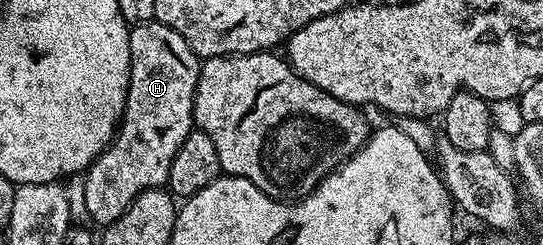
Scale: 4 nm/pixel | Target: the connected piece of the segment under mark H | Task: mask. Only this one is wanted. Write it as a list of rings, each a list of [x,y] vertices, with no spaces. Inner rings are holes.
[[[159,21],[144,22],[138,26],[132,27],[129,32],[129,91],[127,92],[127,100],[125,101],[125,112],[121,116],[121,125],[118,126],[116,134],[113,136],[112,142],[105,147],[95,161],[84,171],[85,187],[83,188],[83,200],[87,200],[87,212],[89,213],[88,221],[98,222],[101,228],[111,225],[115,220],[119,220],[119,216],[123,216],[123,212],[127,212],[127,208],[133,201],[139,197],[144,190],[156,190],[164,187],[169,180],[171,172],[171,160],[175,160],[175,152],[179,152],[179,144],[183,144],[183,140],[187,140],[187,136],[195,129],[193,120],[193,101],[195,100],[195,92],[197,91],[197,81],[201,75],[201,62],[197,54],[187,44],[187,40],[183,40],[183,36],[179,36],[179,32],[175,32],[171,28],[167,28],[167,24]]]

